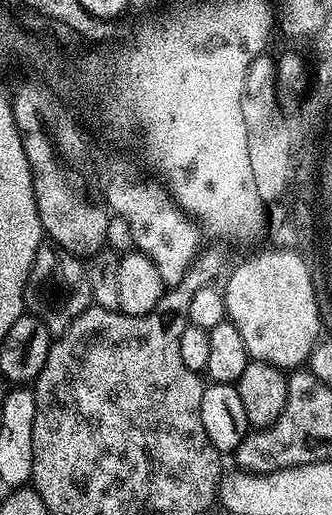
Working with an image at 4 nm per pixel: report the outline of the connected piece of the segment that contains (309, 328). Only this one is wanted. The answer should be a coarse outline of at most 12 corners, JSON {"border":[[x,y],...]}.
{"border":[[255,255],[222,288],[252,359],[302,368],[315,303],[295,255]]}

